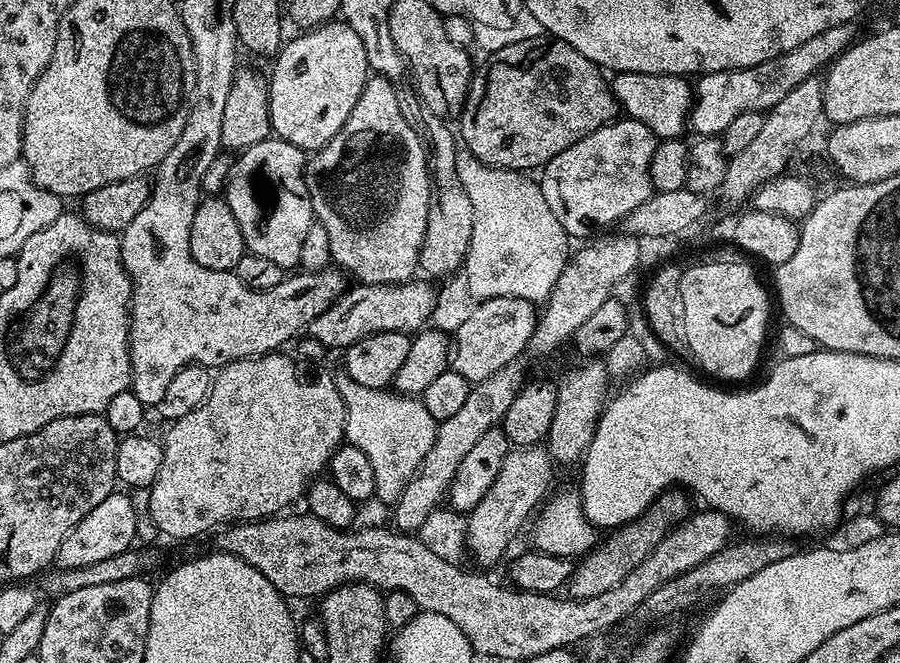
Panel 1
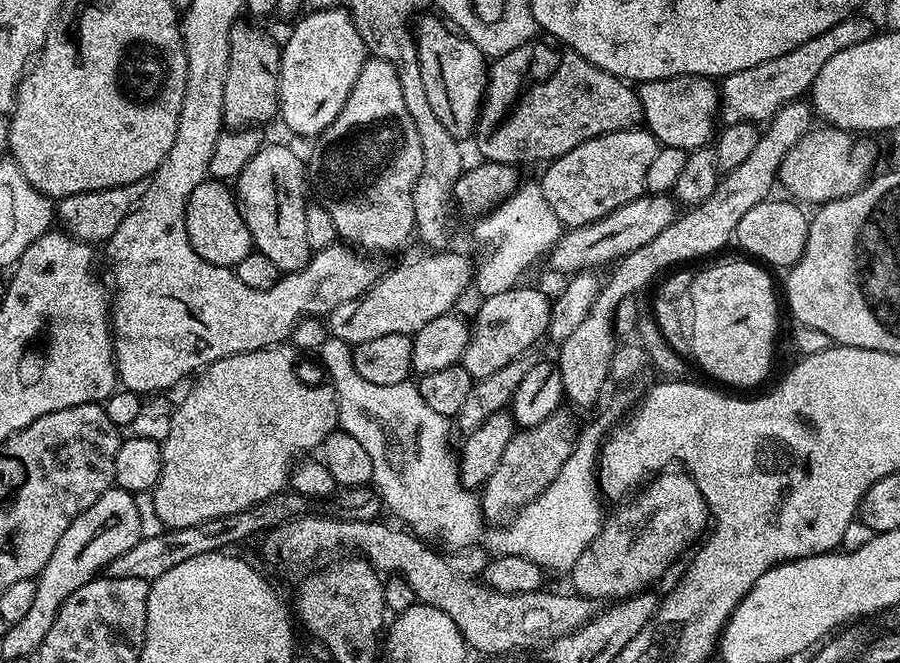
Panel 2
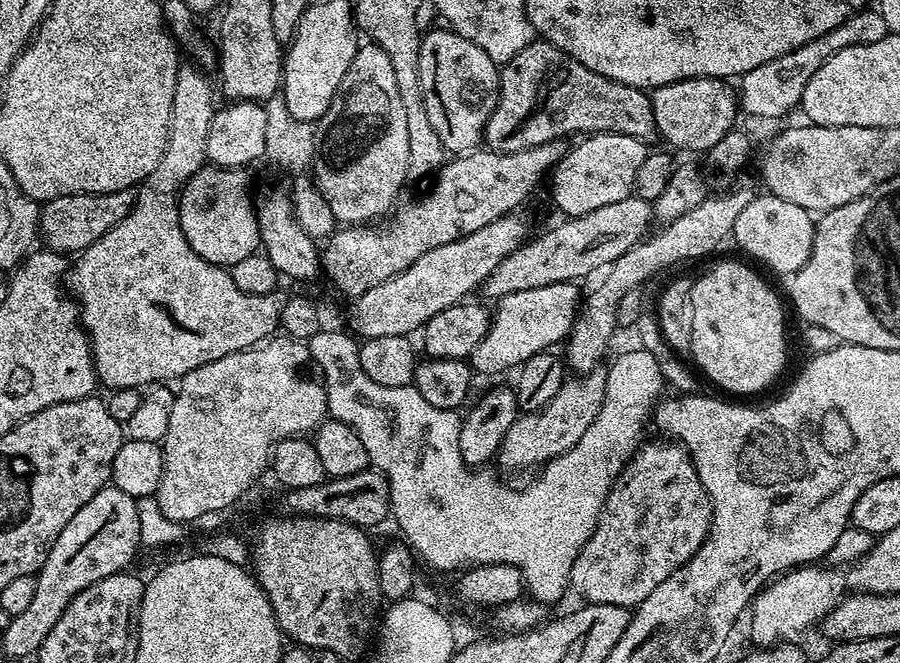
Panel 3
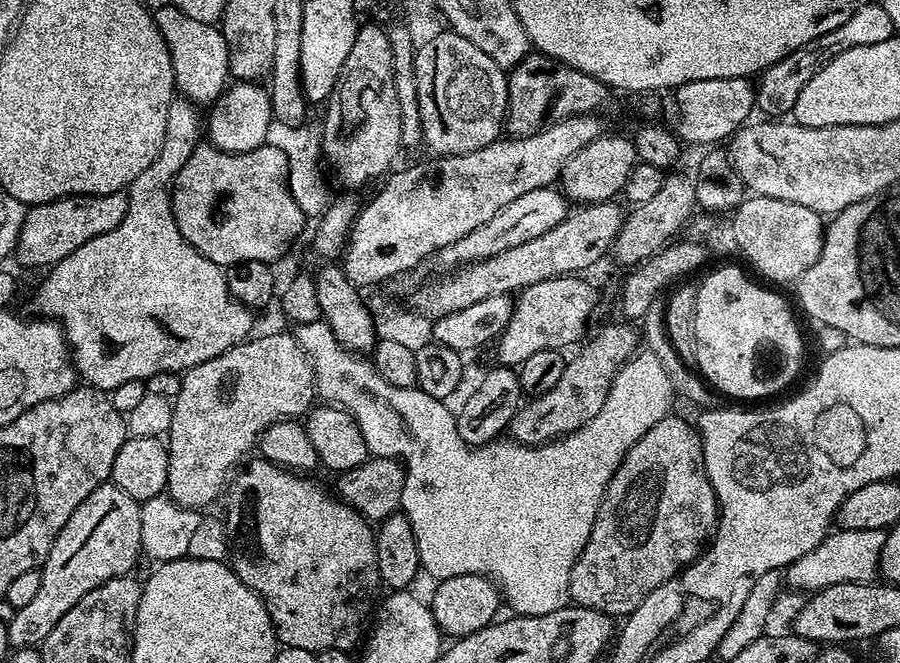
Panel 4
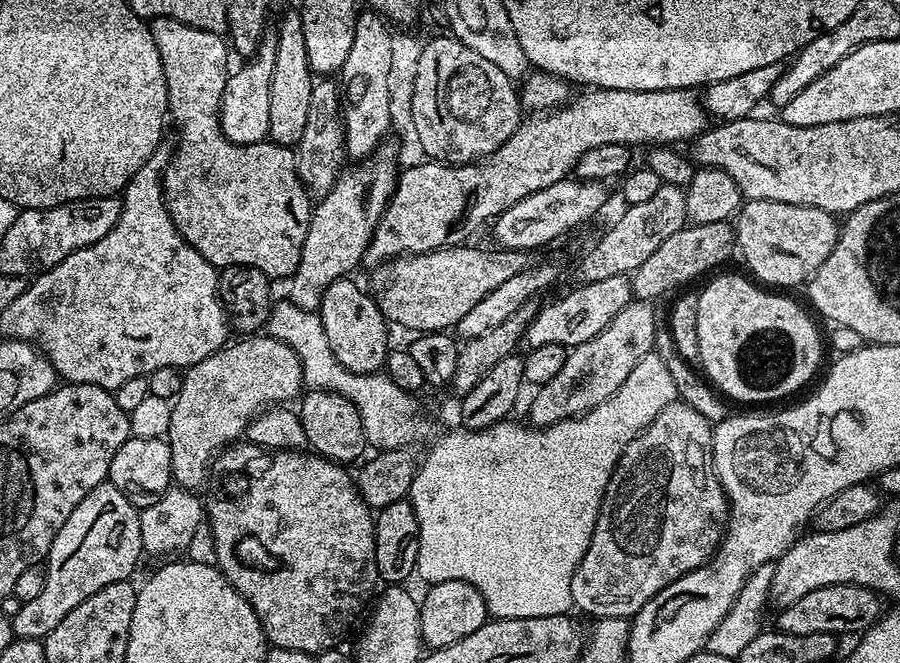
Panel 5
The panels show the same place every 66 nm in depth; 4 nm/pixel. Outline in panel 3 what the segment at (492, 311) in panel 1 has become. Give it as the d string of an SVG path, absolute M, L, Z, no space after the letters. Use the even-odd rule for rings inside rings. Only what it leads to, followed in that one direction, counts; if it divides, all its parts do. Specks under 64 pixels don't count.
M575 283L551 284L550 286L534 286L534 290L518 290L518 294L508 294L497 299L496 308L492 312L492 325L486 330L486 338L478 342L471 354L470 364L477 373L492 376L495 372L508 372L519 369L521 364L539 352L555 349L555 344L563 345L576 325L576 317L582 307L582 292Z

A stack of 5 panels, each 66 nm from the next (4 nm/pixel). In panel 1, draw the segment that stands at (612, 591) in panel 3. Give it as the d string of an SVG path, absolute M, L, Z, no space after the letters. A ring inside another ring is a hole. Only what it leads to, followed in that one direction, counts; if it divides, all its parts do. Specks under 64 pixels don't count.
M665 490L647 505L648 513L645 516L644 513L637 515L629 524L609 531L605 535L608 537L605 540L603 537L596 547L573 567L572 576L566 585L567 595L585 600L603 594L605 590L610 590L610 586L618 586L618 582L622 582L622 578L626 578L626 574L630 574L630 570L638 566L638 562L642 562L652 553L653 546L689 515L690 507L688 508L688 500L683 494L685 495L680 490Z

